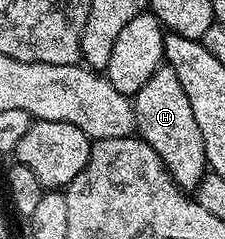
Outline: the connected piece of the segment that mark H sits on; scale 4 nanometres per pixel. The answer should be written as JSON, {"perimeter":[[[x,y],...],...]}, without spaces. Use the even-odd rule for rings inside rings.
{"perimeter":[[[166,63],[160,65],[149,83],[145,83],[145,87],[135,93],[133,104],[138,136],[149,143],[153,151],[157,151],[180,189],[193,191],[201,183],[204,173],[208,172],[207,156],[197,118],[193,116],[193,103],[189,103],[189,95],[185,95],[177,79],[177,71],[173,71]]]}

